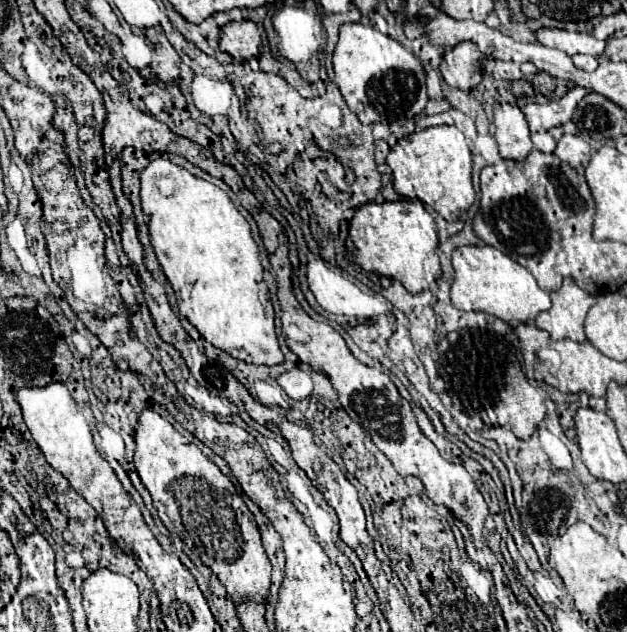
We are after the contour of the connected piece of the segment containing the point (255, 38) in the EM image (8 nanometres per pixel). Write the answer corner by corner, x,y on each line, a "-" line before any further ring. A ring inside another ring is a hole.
241,20
223,26
223,34
219,40
221,52
231,54
233,58
251,60
259,56
259,46
261,46
261,34
255,22

